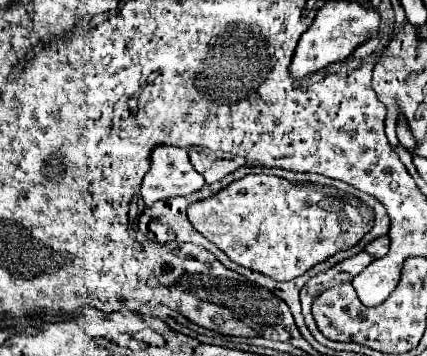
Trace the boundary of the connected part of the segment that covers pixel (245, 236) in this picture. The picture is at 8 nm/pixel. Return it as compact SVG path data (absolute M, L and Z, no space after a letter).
M247 174L187 208L189 222L233 262L273 280L289 282L341 250L353 248L371 228L375 212L357 196L333 186L297 184L267 174Z

